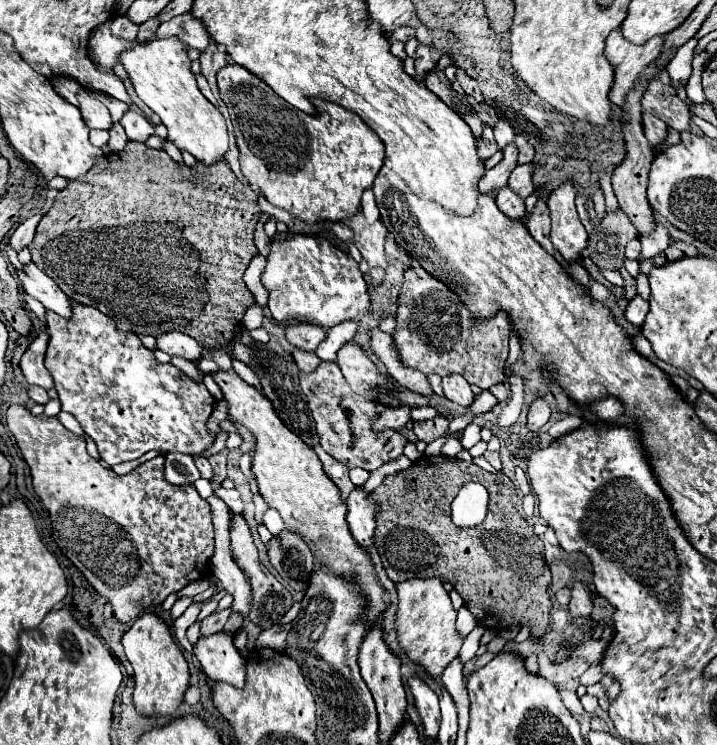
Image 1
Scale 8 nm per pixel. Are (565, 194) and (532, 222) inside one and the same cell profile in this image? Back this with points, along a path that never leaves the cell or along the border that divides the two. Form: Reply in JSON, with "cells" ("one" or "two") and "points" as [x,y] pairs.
{"cells":"two","points":[[545,199],[550,211],[550,218],[552,221],[550,230],[550,240],[551,243],[553,243],[553,245],[555,246],[556,250]]}

